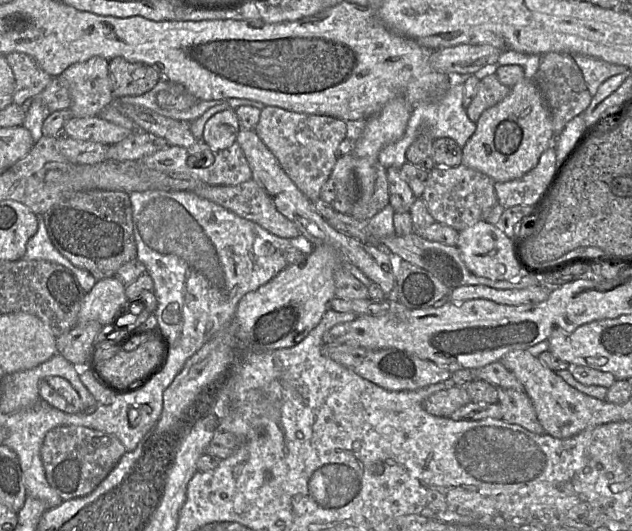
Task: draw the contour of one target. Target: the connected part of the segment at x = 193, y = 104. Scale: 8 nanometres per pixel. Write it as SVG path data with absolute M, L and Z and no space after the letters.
M173 82L168 84L166 91L155 92L155 89L152 89L142 95L127 96L118 100L188 123L215 106L212 100L199 101L184 86Z

